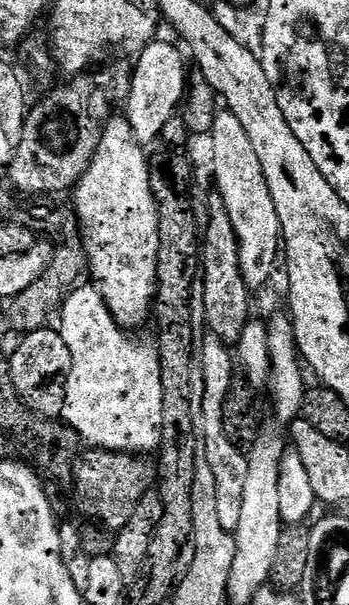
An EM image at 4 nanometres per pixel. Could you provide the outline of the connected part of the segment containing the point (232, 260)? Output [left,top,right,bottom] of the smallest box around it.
[199,192,251,344]

